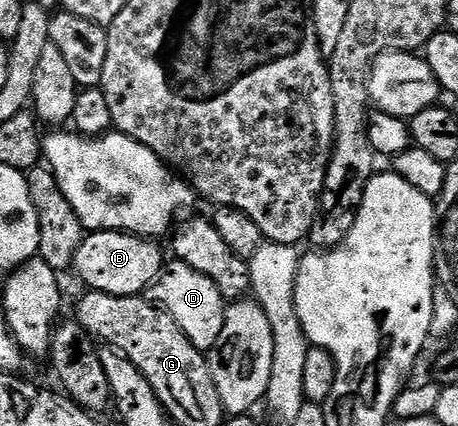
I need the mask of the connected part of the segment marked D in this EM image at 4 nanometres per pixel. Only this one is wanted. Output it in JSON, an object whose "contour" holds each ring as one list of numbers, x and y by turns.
{"contour":[[177,259,167,260,163,264,162,274,150,286,148,297,177,323,180,331,184,331,184,335,198,349,209,351,220,339,228,302,220,295,220,287,216,287,208,275,200,275,200,271,188,267,188,263]]}

